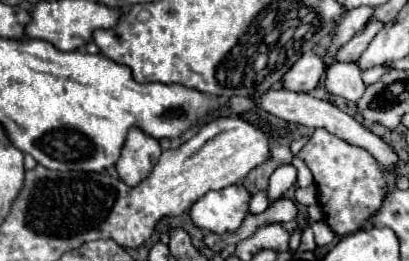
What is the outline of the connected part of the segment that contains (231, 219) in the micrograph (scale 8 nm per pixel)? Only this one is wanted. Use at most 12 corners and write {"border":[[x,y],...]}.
{"border":[[242,184],[208,192],[192,208],[198,228],[224,234],[250,214]]}

